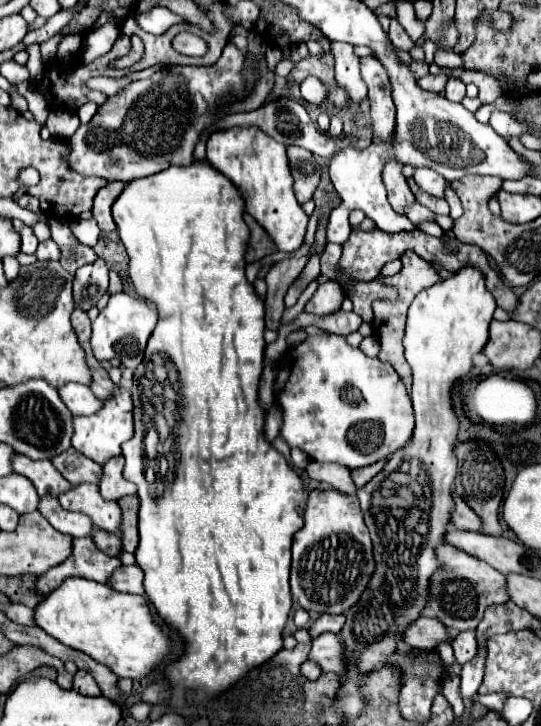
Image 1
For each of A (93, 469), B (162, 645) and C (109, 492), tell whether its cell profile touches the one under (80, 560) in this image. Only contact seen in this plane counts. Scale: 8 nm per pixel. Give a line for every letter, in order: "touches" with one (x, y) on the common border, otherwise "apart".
A: apart
B: touches (76, 576)
C: apart

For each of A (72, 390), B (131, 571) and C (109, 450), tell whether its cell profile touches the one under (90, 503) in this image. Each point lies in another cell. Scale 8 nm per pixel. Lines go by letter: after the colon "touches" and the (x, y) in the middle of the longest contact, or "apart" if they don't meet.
A: apart
B: apart
C: apart

